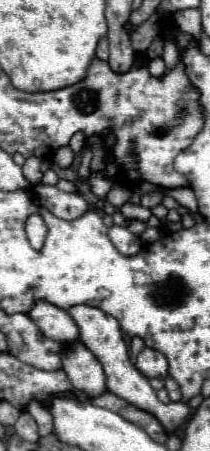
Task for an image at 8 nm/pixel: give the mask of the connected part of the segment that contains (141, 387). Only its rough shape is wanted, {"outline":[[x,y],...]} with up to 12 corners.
{"outline":[[72,306],[80,342],[100,360],[108,390],[152,412],[168,432],[190,414],[160,402],[130,362],[118,322],[94,306]]}

